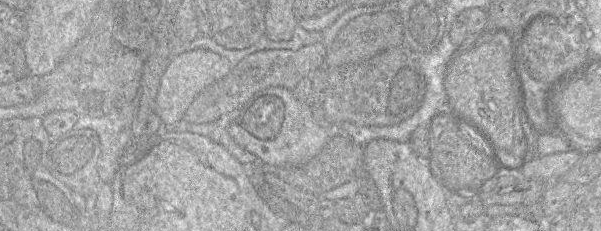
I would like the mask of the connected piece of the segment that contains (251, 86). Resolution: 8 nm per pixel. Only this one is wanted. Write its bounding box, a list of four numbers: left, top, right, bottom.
[184,42,327,123]

